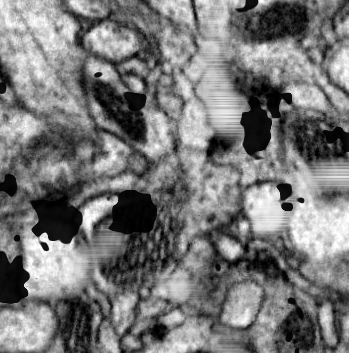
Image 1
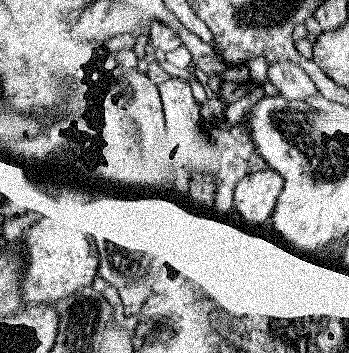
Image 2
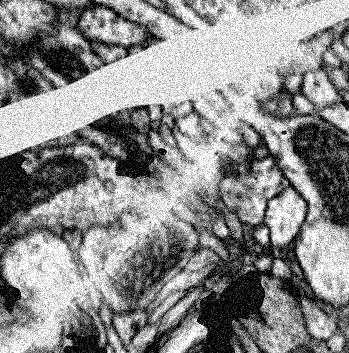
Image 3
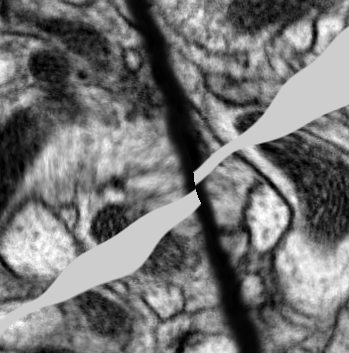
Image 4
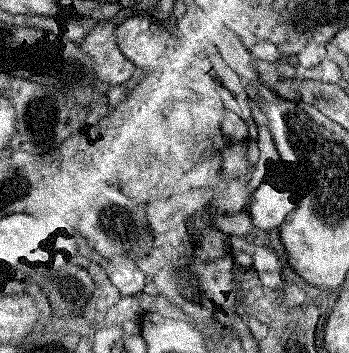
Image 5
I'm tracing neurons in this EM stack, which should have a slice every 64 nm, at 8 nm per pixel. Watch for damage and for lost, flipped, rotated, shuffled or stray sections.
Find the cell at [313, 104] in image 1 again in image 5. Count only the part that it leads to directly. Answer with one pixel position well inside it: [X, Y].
[314, 54]

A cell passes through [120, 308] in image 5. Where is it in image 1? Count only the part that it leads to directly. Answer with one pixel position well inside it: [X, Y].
[152, 307]

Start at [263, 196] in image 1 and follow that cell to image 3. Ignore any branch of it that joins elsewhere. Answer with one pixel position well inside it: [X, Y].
[285, 213]

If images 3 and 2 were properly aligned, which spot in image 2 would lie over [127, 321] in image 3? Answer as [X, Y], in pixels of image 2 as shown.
[132, 289]

